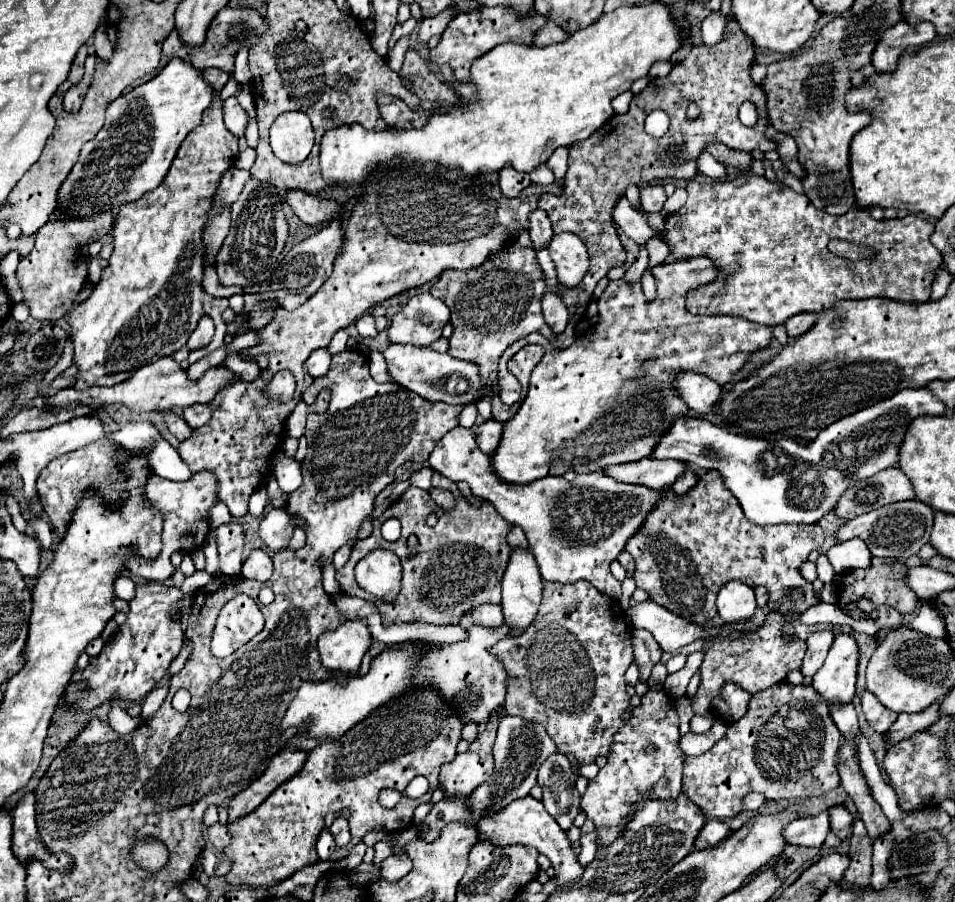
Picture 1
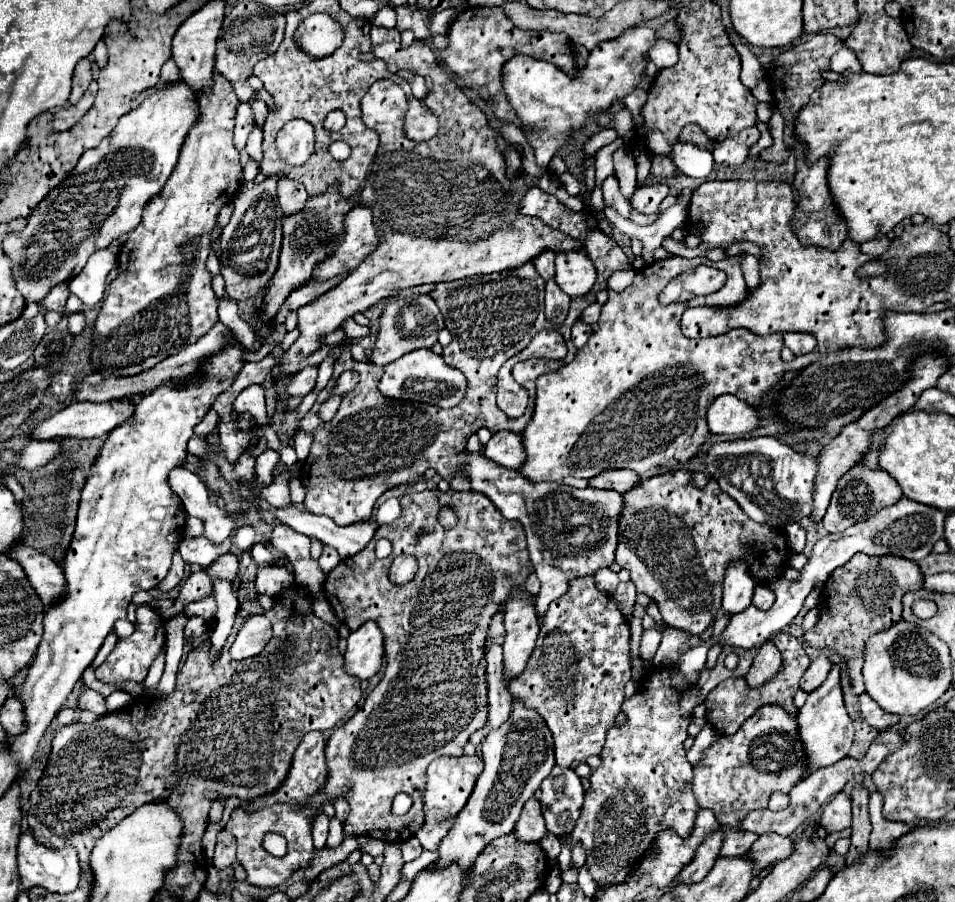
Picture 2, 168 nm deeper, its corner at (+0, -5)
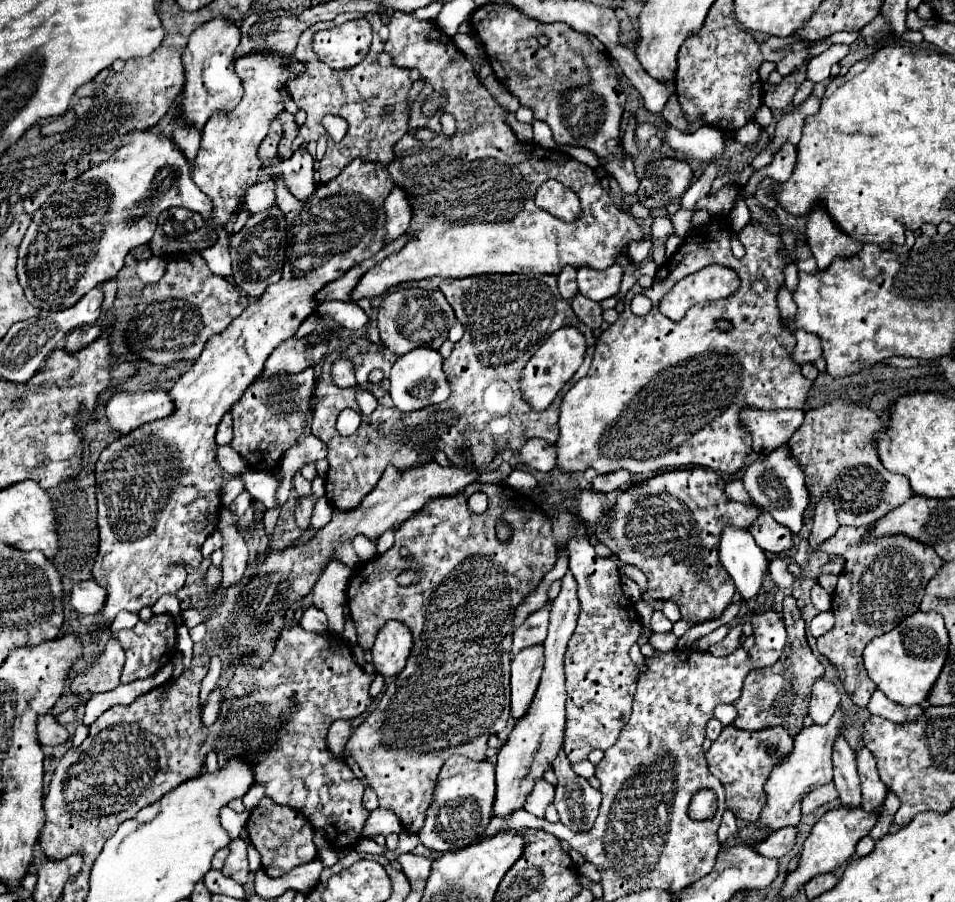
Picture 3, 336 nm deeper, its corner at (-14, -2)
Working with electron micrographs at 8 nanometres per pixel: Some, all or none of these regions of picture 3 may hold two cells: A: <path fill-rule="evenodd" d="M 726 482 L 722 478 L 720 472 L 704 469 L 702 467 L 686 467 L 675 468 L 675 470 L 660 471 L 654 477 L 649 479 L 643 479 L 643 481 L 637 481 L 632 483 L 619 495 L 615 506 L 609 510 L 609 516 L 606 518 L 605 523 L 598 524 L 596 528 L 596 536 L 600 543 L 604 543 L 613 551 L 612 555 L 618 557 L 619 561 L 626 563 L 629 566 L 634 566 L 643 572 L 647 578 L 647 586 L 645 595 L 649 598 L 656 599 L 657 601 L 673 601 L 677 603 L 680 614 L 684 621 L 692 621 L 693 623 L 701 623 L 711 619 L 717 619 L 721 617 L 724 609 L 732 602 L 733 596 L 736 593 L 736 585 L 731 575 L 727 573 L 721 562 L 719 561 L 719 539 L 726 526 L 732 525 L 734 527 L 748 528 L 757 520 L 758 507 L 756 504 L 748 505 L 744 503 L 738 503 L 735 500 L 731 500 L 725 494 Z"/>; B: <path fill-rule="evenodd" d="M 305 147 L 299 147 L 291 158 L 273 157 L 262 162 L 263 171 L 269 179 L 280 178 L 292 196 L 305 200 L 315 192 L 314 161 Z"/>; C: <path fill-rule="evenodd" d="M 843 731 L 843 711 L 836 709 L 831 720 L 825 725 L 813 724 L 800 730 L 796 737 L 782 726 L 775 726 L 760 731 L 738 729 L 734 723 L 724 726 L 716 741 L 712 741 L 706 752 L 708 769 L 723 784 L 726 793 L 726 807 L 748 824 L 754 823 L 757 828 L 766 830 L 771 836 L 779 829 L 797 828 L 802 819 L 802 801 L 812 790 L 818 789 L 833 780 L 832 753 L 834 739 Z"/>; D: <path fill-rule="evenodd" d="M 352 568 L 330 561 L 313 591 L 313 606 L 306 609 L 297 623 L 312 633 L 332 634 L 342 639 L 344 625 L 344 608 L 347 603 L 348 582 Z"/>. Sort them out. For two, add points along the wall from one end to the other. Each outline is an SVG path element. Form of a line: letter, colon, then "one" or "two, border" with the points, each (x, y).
A: one
B: one
C: two, border (793, 738), (792, 747), (770, 771), (764, 782), (764, 804), (755, 823)
D: two, border (313, 606), (326, 616), (327, 628), (330, 633)

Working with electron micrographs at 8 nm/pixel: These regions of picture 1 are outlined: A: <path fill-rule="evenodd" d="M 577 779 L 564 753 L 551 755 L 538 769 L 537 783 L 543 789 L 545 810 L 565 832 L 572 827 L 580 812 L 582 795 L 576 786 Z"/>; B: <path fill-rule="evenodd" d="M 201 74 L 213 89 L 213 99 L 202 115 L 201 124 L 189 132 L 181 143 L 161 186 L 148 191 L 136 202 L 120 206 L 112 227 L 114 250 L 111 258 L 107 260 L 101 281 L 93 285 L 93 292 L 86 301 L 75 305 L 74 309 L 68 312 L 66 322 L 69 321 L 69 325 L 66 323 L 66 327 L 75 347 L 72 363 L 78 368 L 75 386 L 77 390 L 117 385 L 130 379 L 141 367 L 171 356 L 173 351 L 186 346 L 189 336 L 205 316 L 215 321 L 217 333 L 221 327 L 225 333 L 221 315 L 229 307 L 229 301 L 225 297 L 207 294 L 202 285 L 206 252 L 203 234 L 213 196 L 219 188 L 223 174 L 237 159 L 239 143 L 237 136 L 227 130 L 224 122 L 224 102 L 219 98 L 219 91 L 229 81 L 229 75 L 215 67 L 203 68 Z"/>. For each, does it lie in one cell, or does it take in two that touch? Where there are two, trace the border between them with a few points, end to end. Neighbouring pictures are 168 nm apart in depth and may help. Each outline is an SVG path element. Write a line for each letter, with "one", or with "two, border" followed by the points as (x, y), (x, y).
A: one
B: one

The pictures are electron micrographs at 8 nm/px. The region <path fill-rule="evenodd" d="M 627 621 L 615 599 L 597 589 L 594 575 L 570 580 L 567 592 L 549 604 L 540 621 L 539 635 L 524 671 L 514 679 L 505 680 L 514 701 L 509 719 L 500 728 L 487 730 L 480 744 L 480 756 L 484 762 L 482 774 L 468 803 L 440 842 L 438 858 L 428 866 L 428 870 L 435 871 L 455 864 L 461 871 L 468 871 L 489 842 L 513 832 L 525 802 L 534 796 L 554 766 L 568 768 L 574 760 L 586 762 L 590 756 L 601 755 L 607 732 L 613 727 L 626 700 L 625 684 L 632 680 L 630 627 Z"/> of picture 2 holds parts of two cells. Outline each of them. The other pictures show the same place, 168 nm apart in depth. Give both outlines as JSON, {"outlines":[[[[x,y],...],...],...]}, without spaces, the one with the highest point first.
{"outlines":[[[[594,575],[570,580],[567,592],[549,604],[541,619],[539,635],[524,671],[514,679],[505,680],[513,701],[535,710],[547,723],[554,740],[558,766],[568,768],[574,760],[586,762],[590,756],[601,755],[607,732],[621,713],[621,705],[626,700],[625,684],[632,680],[630,627],[627,621],[615,599],[597,589]]],[[[514,701],[509,719],[500,728],[487,730],[480,744],[484,769],[475,783],[472,796],[454,819],[448,835],[438,848],[438,858],[428,866],[435,871],[455,864],[466,872],[484,851],[485,846],[513,832],[525,802],[541,787],[544,778],[556,766],[554,740],[545,720],[533,709]]]]}

